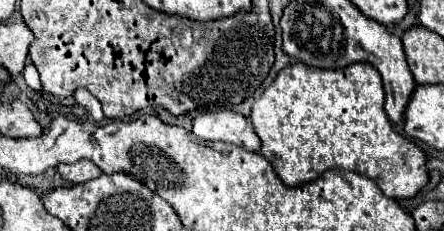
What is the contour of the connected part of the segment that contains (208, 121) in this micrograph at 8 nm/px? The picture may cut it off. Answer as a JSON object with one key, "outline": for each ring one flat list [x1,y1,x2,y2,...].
{"outline":[[231,109,199,113,193,119,193,135,203,141,233,143,247,151,259,151,261,147,261,139,255,133,251,121]]}

